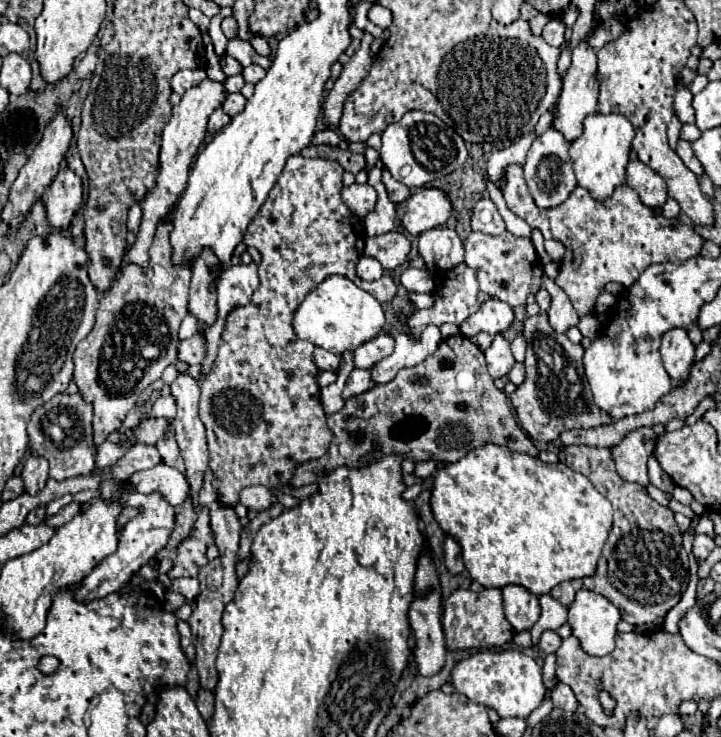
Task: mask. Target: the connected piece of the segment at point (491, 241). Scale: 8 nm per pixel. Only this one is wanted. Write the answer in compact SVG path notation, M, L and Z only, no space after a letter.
M509 231L493 237L487 233L471 233L465 239L465 263L479 271L479 285L483 293L489 293L511 307L525 305L527 295L539 291L543 265L539 263L537 251L531 239L515 237Z

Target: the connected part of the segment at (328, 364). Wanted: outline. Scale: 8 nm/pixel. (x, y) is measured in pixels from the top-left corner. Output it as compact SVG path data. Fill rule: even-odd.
M321 347L315 349L313 359L315 359L315 365L319 369L325 369L325 371L337 371L339 365L341 365L341 357L339 355L333 355L333 353L329 353L329 351L321 349Z

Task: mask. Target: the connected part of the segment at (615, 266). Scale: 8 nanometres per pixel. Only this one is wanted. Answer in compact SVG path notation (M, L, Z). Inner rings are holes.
M625 183L615 187L615 193L603 201L593 199L585 187L577 185L567 201L541 209L541 215L549 219L553 239L565 247L555 283L567 293L579 315L591 313L599 293L609 281L631 287L649 265L665 261L683 263L689 257L697 257L705 243L693 227L683 225L679 219L657 215L643 205L637 191Z

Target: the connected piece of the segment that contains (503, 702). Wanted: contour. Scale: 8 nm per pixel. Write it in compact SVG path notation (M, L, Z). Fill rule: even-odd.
M509 649L509 651L479 651L461 663L451 673L453 687L467 695L475 703L483 703L493 707L499 717L519 717L527 719L543 701L547 689L543 685L541 667L535 663L533 657Z

